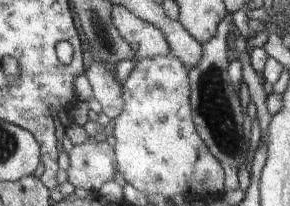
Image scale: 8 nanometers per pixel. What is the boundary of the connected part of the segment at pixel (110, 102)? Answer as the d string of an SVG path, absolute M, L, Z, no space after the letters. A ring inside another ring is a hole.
M95 60L92 66L85 70L85 75L93 88L95 99L102 106L102 112L110 120L116 120L122 112L124 99L122 86L116 81L113 70Z

